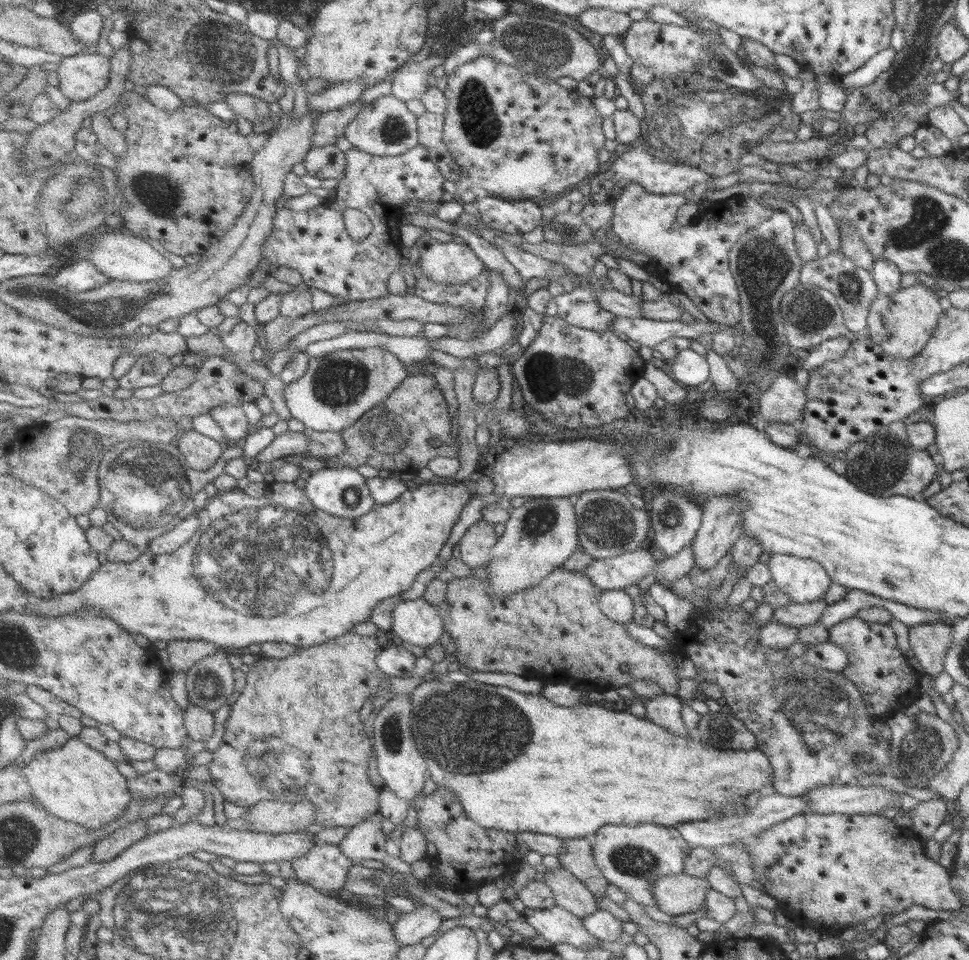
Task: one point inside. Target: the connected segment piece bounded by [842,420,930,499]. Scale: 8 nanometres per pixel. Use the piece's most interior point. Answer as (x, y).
(878, 465)

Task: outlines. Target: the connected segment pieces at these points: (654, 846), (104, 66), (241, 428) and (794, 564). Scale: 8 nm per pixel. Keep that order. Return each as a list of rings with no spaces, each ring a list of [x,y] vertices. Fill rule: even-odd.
[[[654,822],[637,825],[606,825],[593,838],[594,854],[604,875],[629,898],[644,906],[660,908],[653,886],[662,877],[686,872],[691,844],[678,827],[660,826]]]
[[[98,51],[63,57],[58,69],[59,86],[48,84],[45,92],[58,109],[58,113],[64,113],[73,102],[91,101],[92,98],[100,93],[109,90],[112,69],[113,58],[105,56]]]
[[[220,405],[211,410],[211,415],[224,427],[231,443],[243,443],[255,429],[246,412],[238,405]]]
[[[768,554],[772,582],[790,598],[790,602],[802,605],[825,598],[832,582],[819,562],[789,554]]]

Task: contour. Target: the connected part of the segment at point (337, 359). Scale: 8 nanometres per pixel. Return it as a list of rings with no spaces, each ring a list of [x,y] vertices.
[[[388,347],[337,350],[312,358],[309,371],[286,388],[286,399],[295,418],[301,421],[301,427],[341,433],[390,399],[410,376],[408,364]]]

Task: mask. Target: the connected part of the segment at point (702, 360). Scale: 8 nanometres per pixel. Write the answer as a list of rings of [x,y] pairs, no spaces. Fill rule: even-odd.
[[[690,347],[677,356],[672,367],[676,380],[689,389],[709,379],[710,369],[707,358]]]

